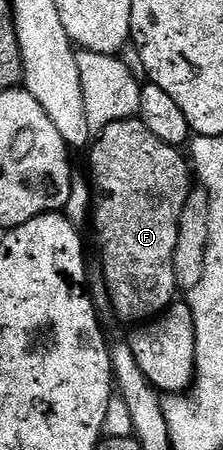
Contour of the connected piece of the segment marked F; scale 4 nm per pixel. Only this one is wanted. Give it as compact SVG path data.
M138 117L109 124L90 144L90 151L90 214L93 221L95 217L95 235L99 238L99 255L103 258L103 283L107 286L116 317L130 325L142 325L162 315L177 295L173 253L177 249L181 213L193 190L193 167L180 148L170 147L165 141L153 137Z

